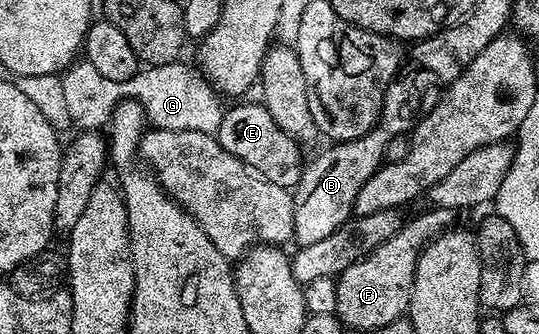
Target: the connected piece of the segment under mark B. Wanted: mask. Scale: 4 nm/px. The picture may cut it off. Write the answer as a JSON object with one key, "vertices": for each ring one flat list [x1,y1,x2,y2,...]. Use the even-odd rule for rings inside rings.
{"vertices":[[429,37,418,41,412,48,414,48,411,52,412,68,406,72,405,76,403,74,396,77,384,91,380,114,373,128,359,138,338,141,330,145,331,148,323,151,310,165,308,163,302,169,300,181,293,189,293,209,295,210,293,234,294,241,299,246,310,245,311,242,319,242,320,239,327,238,328,234,333,233,335,229,352,217,355,198,358,196,359,190,362,189,364,182,367,182,384,163,387,146,391,140,413,130,417,118,415,109,420,106,421,100,426,98,431,90,431,85,442,83,441,85,448,86,452,84,461,73,462,67,479,56,479,53,473,52,473,44,433,44]]}

